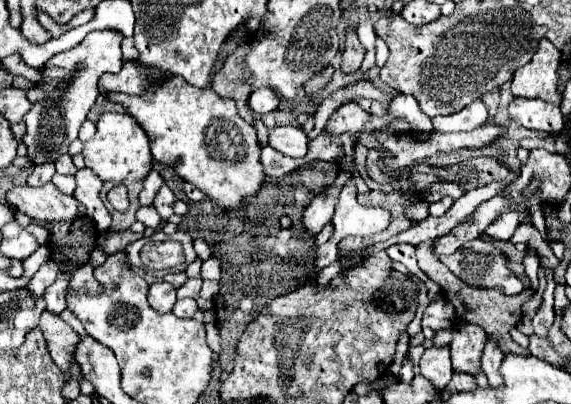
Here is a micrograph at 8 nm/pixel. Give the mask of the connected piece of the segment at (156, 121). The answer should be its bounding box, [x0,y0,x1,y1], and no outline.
[109,76,265,210]

